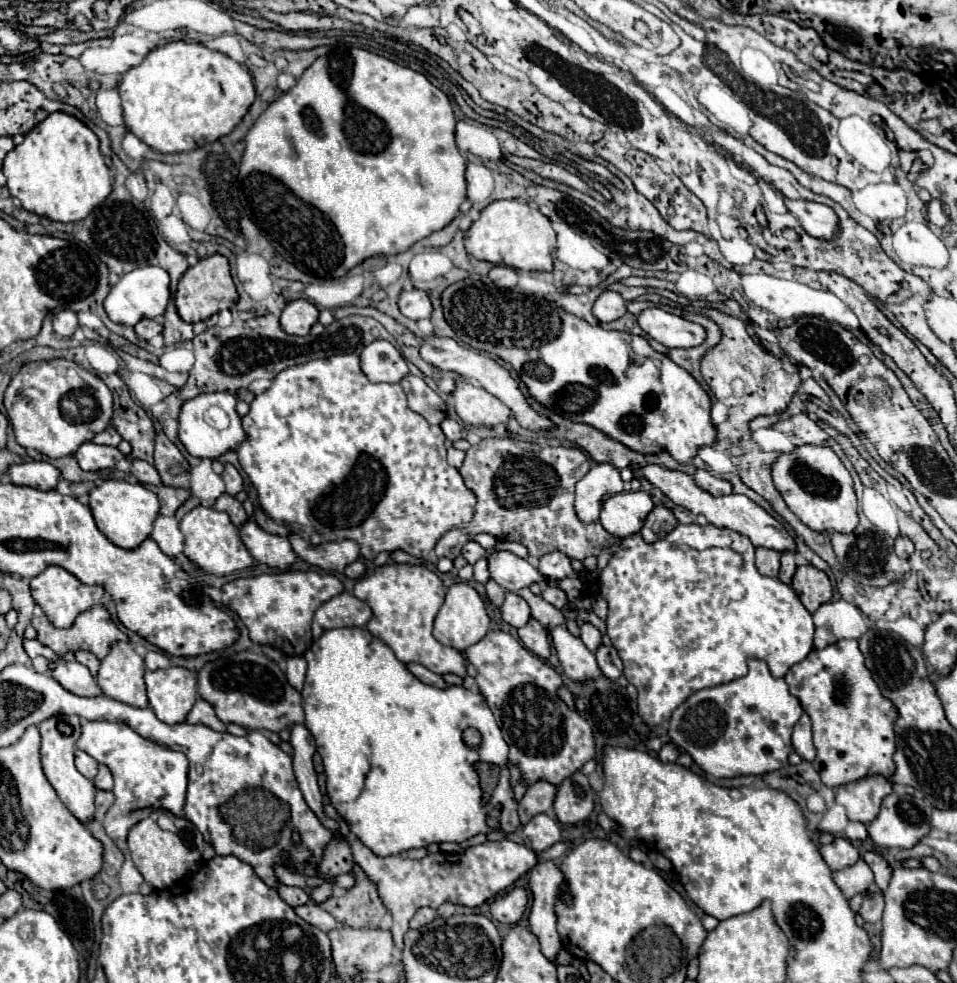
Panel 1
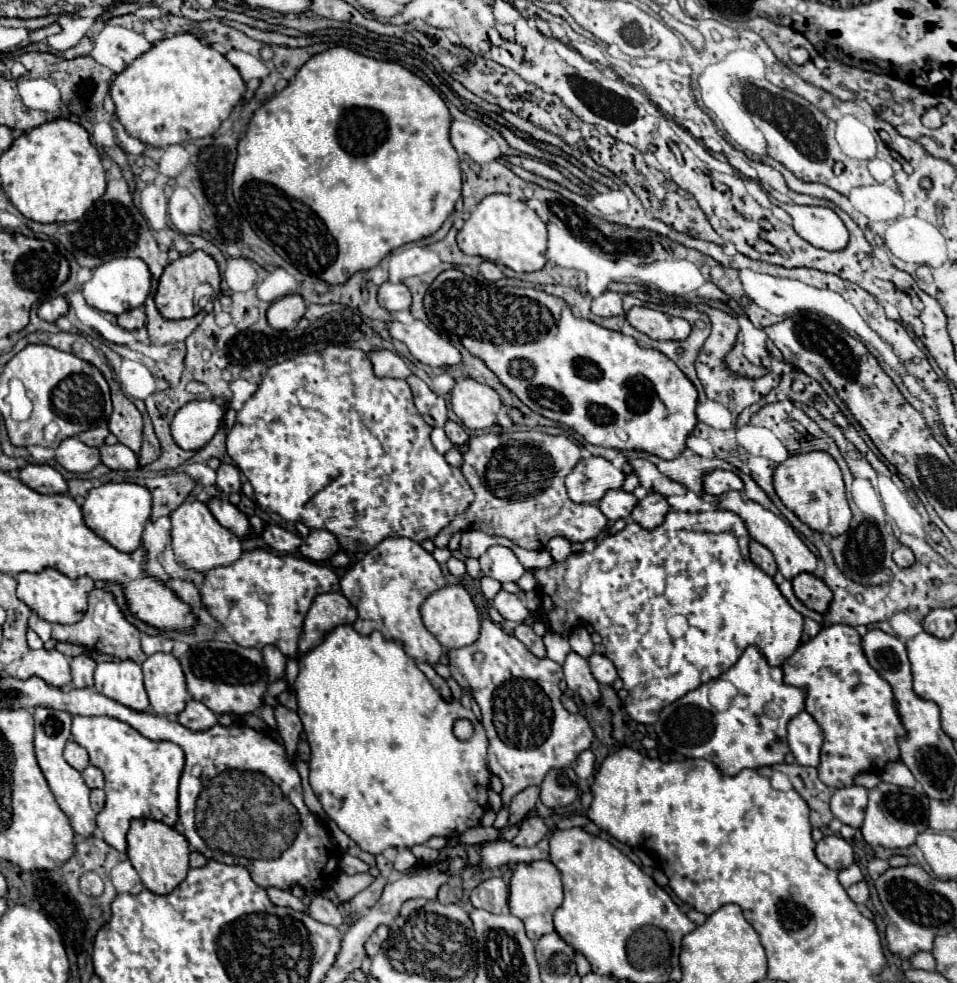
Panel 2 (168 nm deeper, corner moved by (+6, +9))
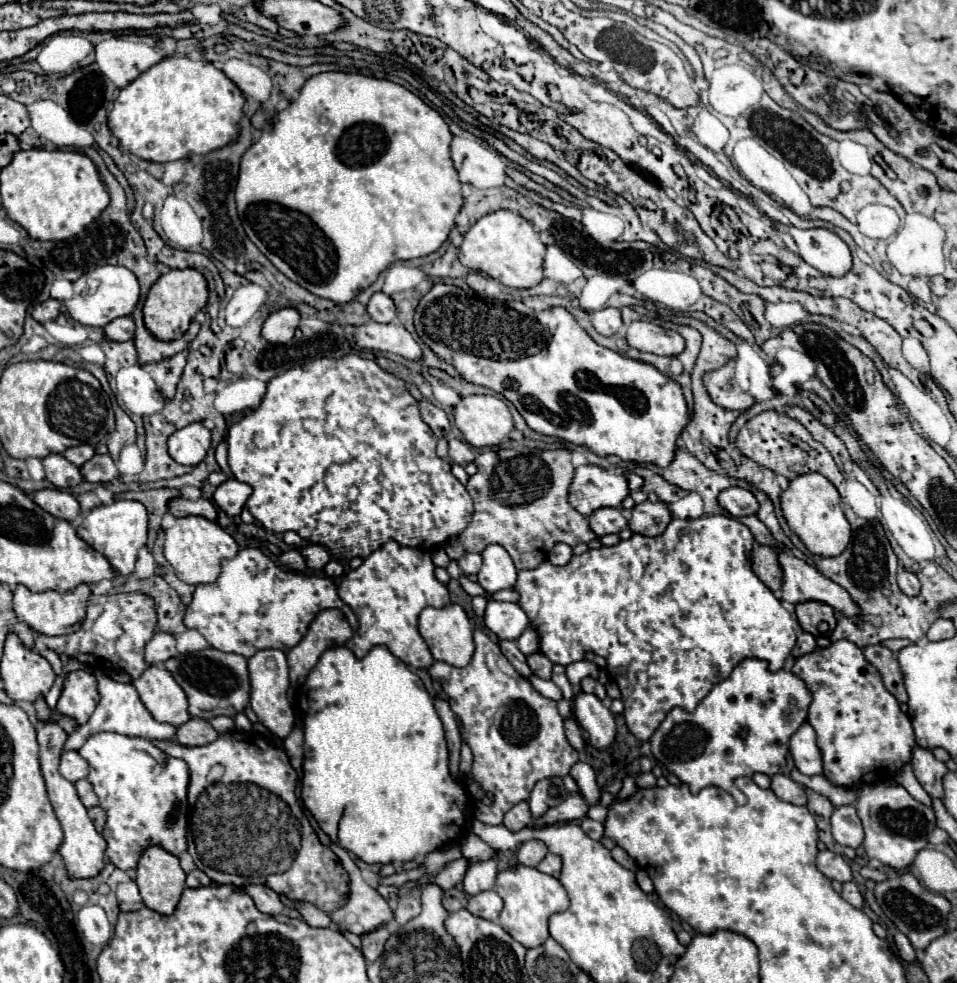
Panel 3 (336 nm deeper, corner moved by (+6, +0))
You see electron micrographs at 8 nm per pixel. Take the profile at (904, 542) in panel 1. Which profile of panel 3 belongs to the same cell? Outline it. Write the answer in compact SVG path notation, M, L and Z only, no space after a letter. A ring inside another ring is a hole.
M900 570L898 574L898 586L906 596L918 596L920 594L920 582L916 578L916 574L908 572L908 570Z

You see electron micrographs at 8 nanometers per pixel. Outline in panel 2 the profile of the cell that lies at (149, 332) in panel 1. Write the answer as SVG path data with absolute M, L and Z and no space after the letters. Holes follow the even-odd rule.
M138 307L138 309L132 309L132 311L126 311L118 317L118 325L128 329L128 331L134 331L134 329L140 329L144 327L146 323L146 315L144 315L144 307Z

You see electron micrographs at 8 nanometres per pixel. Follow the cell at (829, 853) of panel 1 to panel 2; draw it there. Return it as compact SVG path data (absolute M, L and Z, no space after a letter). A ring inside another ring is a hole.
M824 835L824 839L816 843L816 857L834 871L850 867L854 863L854 851L850 843L840 835Z

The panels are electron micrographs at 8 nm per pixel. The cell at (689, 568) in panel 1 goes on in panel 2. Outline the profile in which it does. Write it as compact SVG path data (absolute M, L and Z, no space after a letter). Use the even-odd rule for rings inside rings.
M710 509L710 511L702 511L702 513L680 513L680 511L670 511L664 519L662 525L658 525L656 529L648 531L648 529L642 529L638 523L628 523L620 533L616 535L608 535L600 545L596 545L596 549L592 553L576 553L576 555L570 555L570 559L562 561L562 563L554 563L552 567L548 569L534 569L534 575L540 583L540 595L542 595L542 617L546 619L548 627L556 633L562 633L566 635L570 631L570 627L578 625L578 623L592 623L594 631L598 631L602 635L602 643L606 645L606 657L616 665L616 671L620 675L620 679L624 681L624 689L628 691L628 697L624 701L626 705L626 711L628 715L638 721L638 723L644 723L644 725L650 725L650 723L656 723L660 711L674 703L676 699L684 697L688 691L700 687L702 683L706 683L708 679L716 679L720 677L724 671L728 671L736 659L740 659L740 655L744 653L744 649L748 645L754 645L758 647L758 651L768 659L768 663L772 667L780 667L788 657L794 655L796 647L800 645L800 637L802 637L802 629L804 629L804 617L788 603L788 599L780 593L778 585L774 583L774 579L770 575L766 575L764 571L760 571L748 557L748 543L750 543L750 535L744 527L744 521L732 513L732 511L720 511L720 509ZM676 613L682 613L688 617L688 623L690 623L690 629L684 637L680 639L674 639L668 631L666 631L666 619L676 615Z

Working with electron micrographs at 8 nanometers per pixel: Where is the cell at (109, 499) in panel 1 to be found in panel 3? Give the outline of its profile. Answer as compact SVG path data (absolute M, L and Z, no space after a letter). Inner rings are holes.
M118 500L110 506L98 506L90 510L90 514L78 526L78 536L96 552L104 554L118 576L128 576L134 572L138 550L146 544L148 530L148 514L140 502L134 500Z

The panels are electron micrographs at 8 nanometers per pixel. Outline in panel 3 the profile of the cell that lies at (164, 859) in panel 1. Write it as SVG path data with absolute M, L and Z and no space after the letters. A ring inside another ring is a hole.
M148 848L136 868L136 884L140 888L142 902L164 916L170 916L184 892L186 874L180 868L180 860L166 850Z

